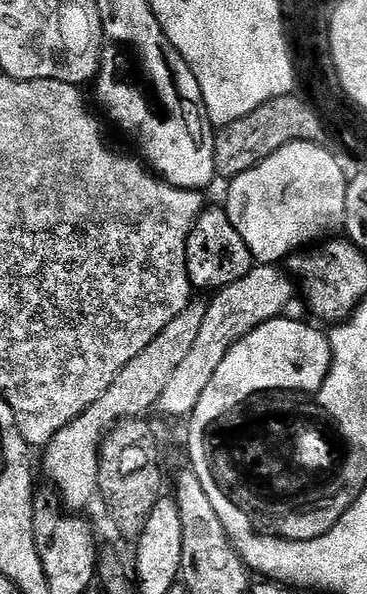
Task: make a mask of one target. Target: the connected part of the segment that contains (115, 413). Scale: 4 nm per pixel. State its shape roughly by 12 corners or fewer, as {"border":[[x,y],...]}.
{"border":[[192,300],[42,450],[68,510],[99,492],[99,448],[156,408],[205,323]]}

